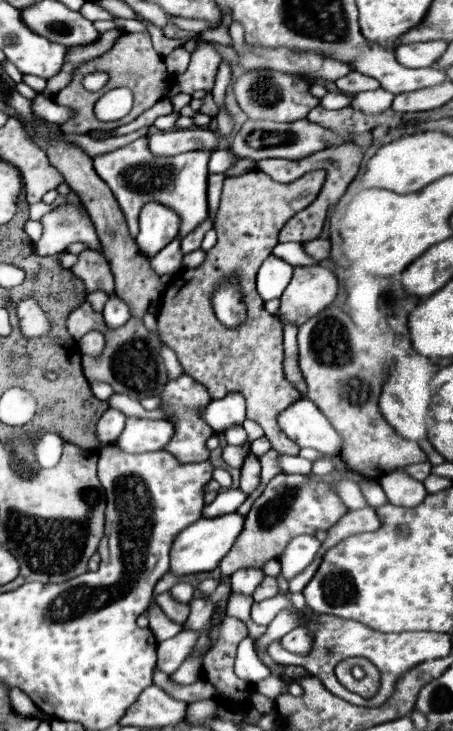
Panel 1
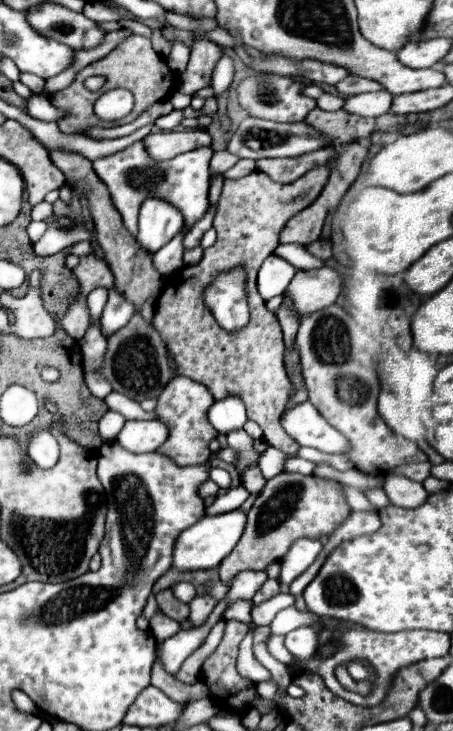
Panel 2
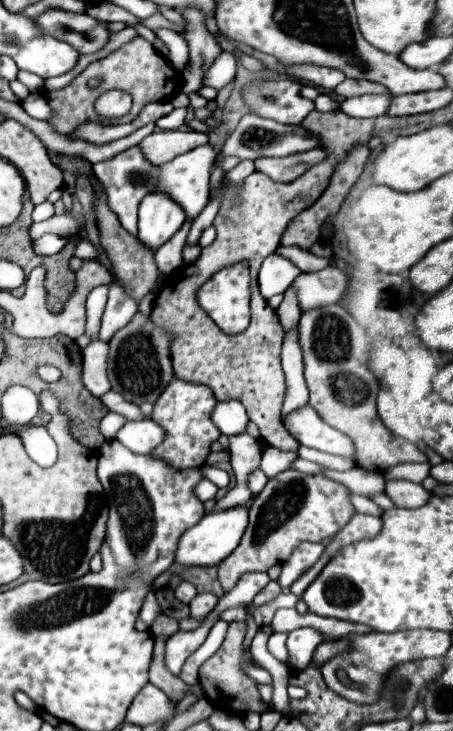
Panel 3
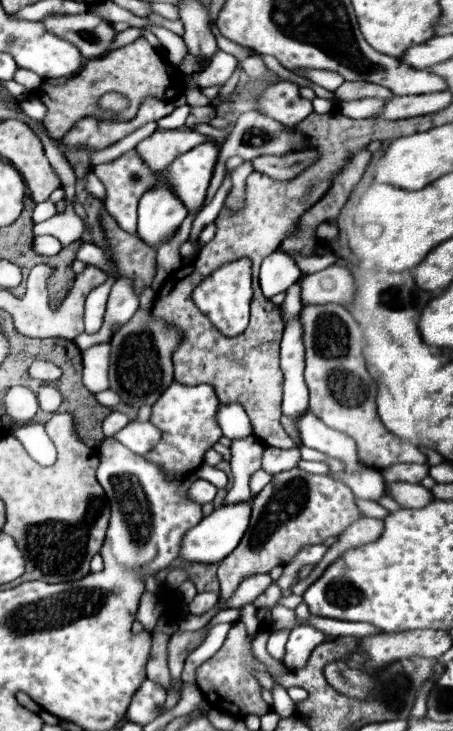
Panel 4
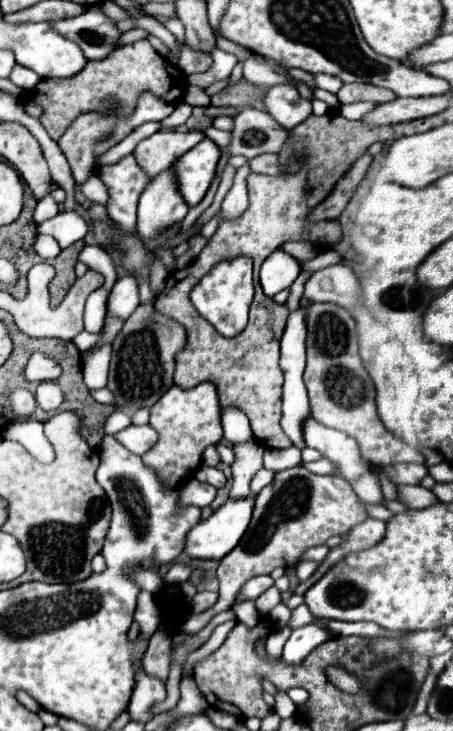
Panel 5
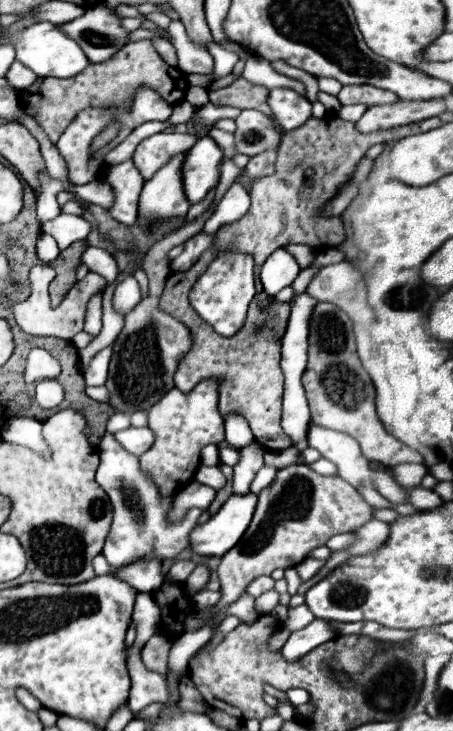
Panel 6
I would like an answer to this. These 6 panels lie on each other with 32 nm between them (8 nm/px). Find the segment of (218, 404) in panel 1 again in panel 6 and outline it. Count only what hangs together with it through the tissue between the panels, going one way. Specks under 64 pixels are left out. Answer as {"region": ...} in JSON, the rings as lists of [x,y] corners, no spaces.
{"region":[[[236,412],[224,416],[224,428],[226,428],[226,442],[230,446],[234,446],[234,448],[236,446],[242,448],[244,444],[254,442],[254,436],[252,436],[252,432],[248,428],[248,422],[244,420],[244,416],[240,416]]]}

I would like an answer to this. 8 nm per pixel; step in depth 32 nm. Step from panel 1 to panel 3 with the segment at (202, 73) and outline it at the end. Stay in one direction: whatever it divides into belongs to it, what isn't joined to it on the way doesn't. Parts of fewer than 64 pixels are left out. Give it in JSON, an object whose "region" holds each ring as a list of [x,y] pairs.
{"region":[[[188,8],[188,10],[182,12],[182,16],[188,22],[186,42],[190,46],[190,62],[188,62],[188,68],[182,72],[182,76],[184,76],[182,92],[188,95],[204,86],[204,82],[202,82],[204,74],[214,64],[214,60],[220,56],[222,48],[212,38],[212,34],[204,28],[206,16],[202,12],[198,12],[194,8]]]}

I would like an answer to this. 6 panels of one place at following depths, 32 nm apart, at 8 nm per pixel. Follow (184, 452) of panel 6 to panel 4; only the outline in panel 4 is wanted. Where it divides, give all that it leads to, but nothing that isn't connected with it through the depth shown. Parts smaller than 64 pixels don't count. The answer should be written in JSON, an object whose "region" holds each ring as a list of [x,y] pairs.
{"region":[[[172,382],[166,392],[158,398],[158,402],[152,406],[150,422],[162,430],[162,440],[156,448],[152,448],[146,458],[160,464],[168,474],[186,474],[194,472],[204,462],[204,454],[216,444],[222,436],[222,430],[218,428],[214,414],[218,408],[218,398],[208,384],[198,386],[184,386],[180,382]]]}

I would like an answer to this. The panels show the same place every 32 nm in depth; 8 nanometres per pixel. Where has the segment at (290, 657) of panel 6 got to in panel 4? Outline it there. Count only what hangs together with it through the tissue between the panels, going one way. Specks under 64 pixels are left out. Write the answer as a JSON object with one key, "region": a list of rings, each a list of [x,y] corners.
{"region":[[[298,626],[290,632],[290,638],[286,642],[286,658],[284,658],[284,664],[288,668],[302,668],[312,650],[322,644],[326,640],[326,636],[322,632],[318,632],[316,628],[312,626]]]}

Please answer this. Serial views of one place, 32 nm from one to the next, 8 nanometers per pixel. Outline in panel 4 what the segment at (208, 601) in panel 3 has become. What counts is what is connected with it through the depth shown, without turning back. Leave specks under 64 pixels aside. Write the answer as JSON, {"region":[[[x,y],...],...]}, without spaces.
{"region":[[[202,592],[202,594],[196,594],[196,598],[188,604],[188,608],[190,608],[190,612],[192,612],[194,616],[202,616],[202,614],[206,614],[208,610],[212,610],[216,604],[218,604],[218,594]]]}

